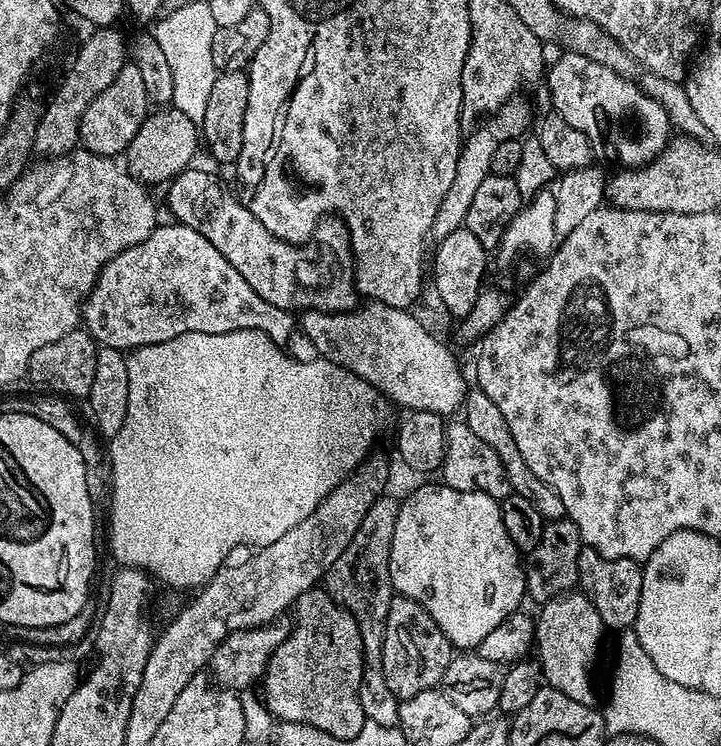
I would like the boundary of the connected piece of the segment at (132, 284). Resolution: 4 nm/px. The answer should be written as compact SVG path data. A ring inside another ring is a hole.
M179 222L171 223L161 223L144 239L108 258L108 263L95 277L96 289L89 294L84 312L82 308L83 327L93 333L101 345L121 350L170 342L170 338L178 338L187 332L226 334L242 330L262 332L273 344L287 345L287 340L298 332L297 317L292 317L287 308L266 302L266 298L256 293L254 286L250 286L250 282L246 282L246 278L242 278L230 262L226 262L224 255L197 228Z

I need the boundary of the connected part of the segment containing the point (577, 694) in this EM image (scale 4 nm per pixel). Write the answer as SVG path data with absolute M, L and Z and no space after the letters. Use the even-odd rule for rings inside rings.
M569 594L551 600L539 609L540 617L534 620L535 647L540 647L539 667L547 687L562 690L566 698L582 702L582 706L597 707L596 688L592 685L592 667L600 656L600 643L604 640L606 625L596 608L583 594Z

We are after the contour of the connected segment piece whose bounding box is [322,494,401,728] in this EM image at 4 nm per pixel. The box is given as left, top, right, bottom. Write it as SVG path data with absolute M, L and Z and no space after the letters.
M381 494L366 510L366 518L354 530L354 538L338 554L338 562L328 568L322 587L332 599L348 612L362 634L364 647L364 683L360 686L360 701L365 717L373 724L382 724L395 728L400 722L400 704L396 696L390 694L386 678L382 674L382 638L384 637L384 619L394 595L392 578L388 575L390 550L394 542L394 526L398 526L398 510L401 501L389 494Z

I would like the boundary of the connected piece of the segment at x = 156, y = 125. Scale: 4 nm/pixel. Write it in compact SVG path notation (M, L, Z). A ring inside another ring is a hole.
M160 110L160 113L149 115L134 134L126 149L128 164L126 171L129 176L140 181L145 186L160 184L171 181L185 168L189 167L192 154L196 150L196 140L198 144L198 128L194 125L193 119L175 110Z

